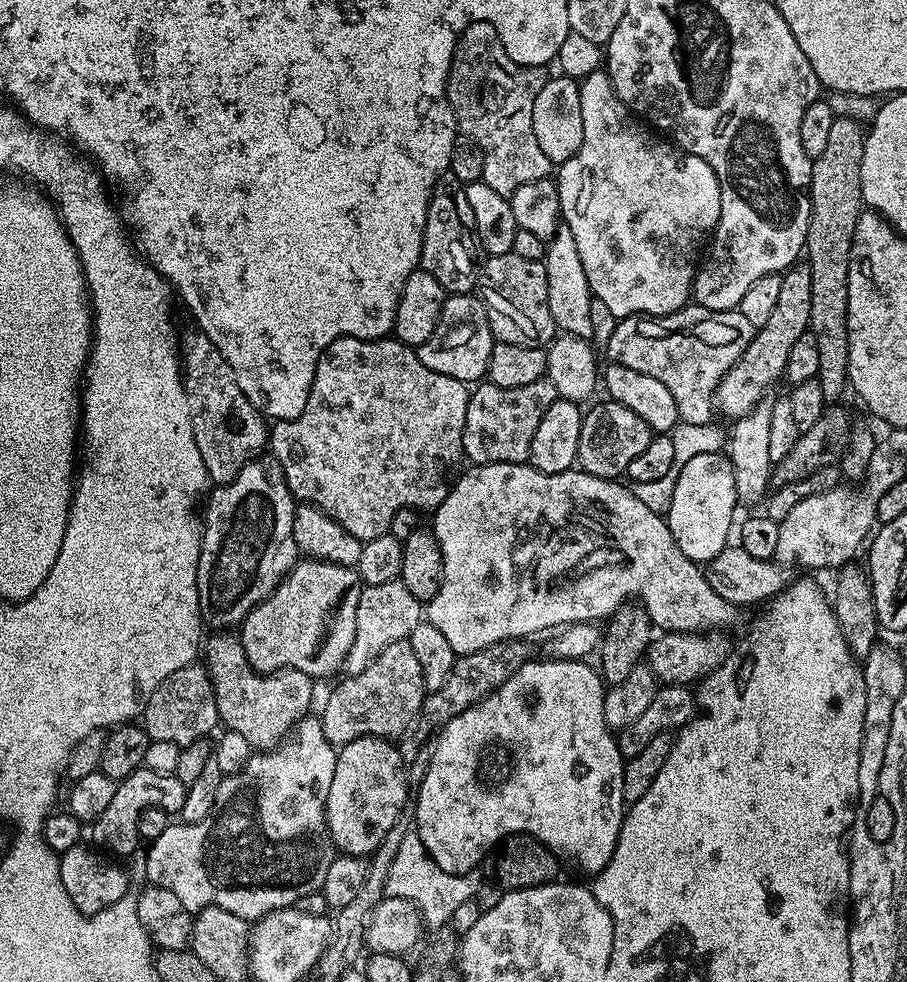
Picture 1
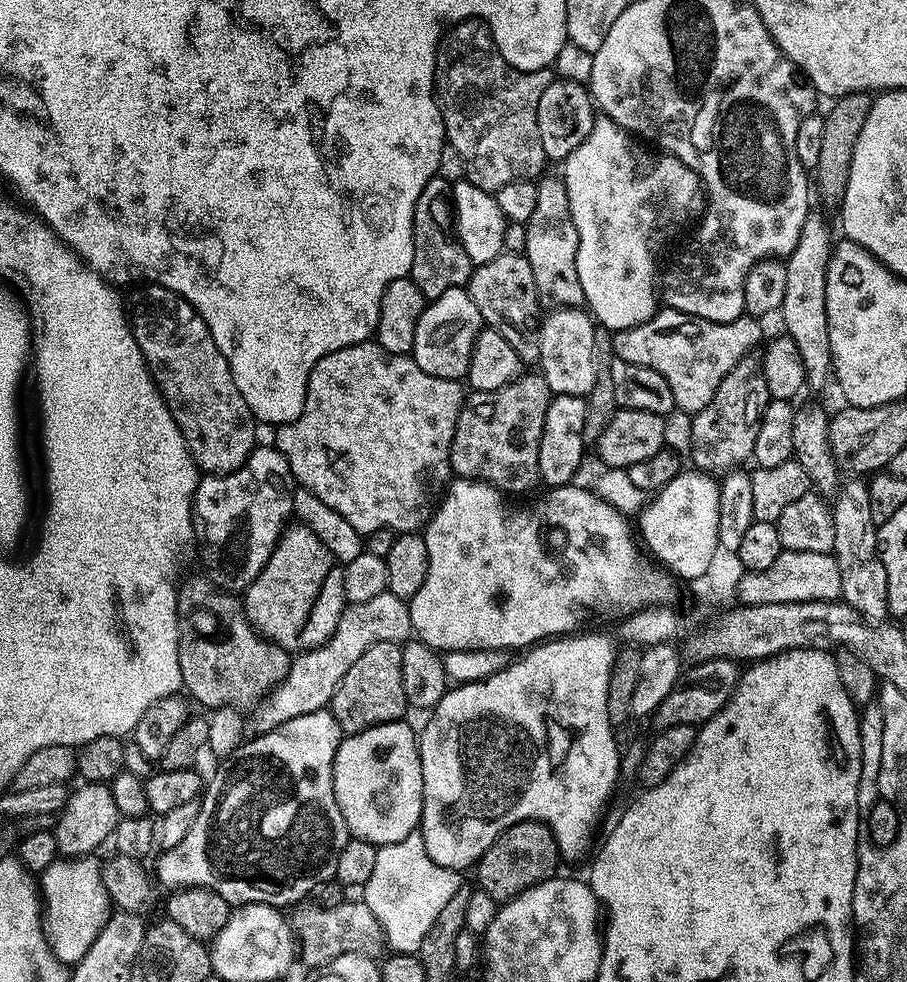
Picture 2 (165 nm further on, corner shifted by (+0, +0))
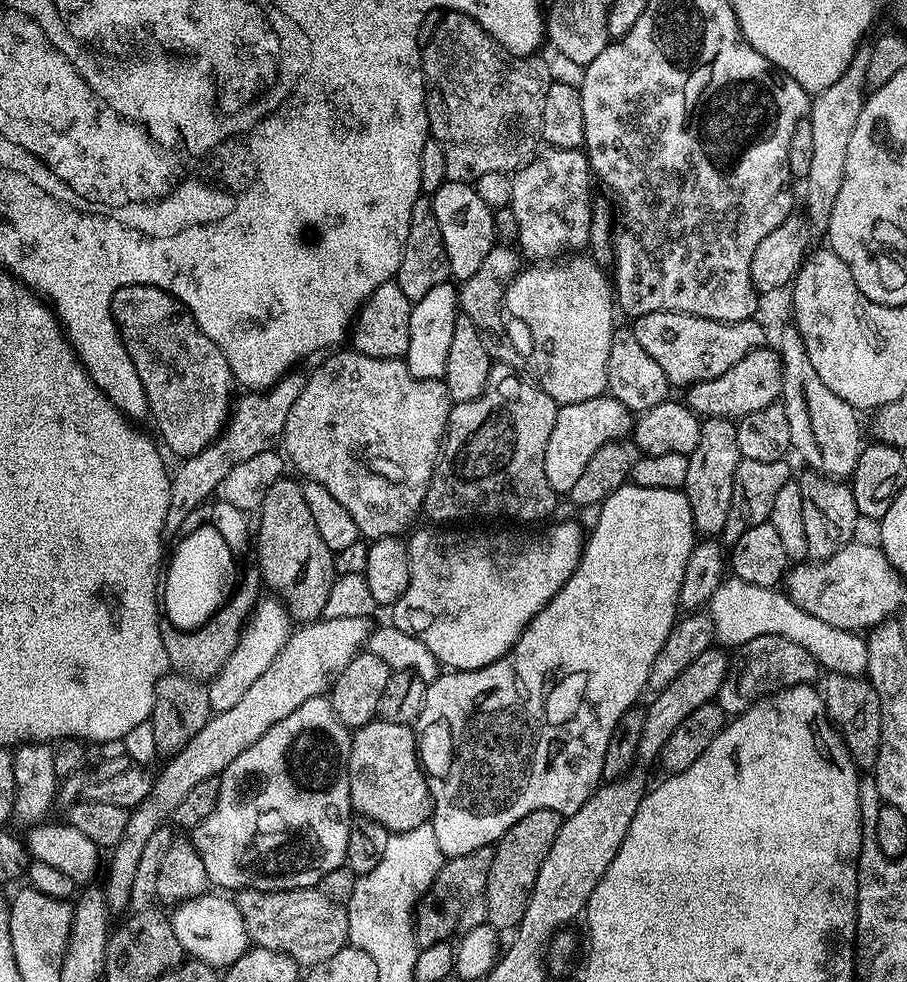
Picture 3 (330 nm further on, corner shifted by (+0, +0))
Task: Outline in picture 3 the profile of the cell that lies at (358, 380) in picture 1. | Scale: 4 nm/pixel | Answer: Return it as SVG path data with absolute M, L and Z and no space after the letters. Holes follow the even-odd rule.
M347 350L348 352L340 351L333 351L331 355L324 358L329 358L329 360L322 361L317 366L316 373L313 376L309 375L305 379L302 394L298 394L298 402L294 402L294 407L286 418L286 426L284 427L284 435L282 437L283 455L291 467L293 464L301 472L299 475L304 480L318 482L318 486L326 486L326 490L330 490L330 494L334 494L334 499L350 513L350 518L354 518L361 537L365 541L371 542L378 538L386 538L387 536L403 537L417 523L417 521L415 522L416 515L418 517L421 515L424 499L426 498L426 490L432 481L436 462L440 459L440 450L444 443L444 433L448 431L448 410L450 407L448 388L443 380L419 380L414 378L414 374L410 374L408 365L403 359L370 358L366 354L355 350Z

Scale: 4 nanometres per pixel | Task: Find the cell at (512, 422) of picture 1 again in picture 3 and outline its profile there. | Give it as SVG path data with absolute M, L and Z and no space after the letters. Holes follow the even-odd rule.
M493 363L486 390L478 398L461 404L453 403L448 410L448 431L440 459L426 490L423 515L448 526L451 520L472 520L475 516L505 516L508 520L547 521L556 508L558 493L546 482L546 442L554 430L558 405L531 379L523 380L521 373L508 364Z

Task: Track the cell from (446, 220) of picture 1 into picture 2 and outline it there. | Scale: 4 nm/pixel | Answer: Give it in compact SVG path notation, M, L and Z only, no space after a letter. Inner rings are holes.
M437 174L426 182L414 206L411 234L414 262L410 279L418 286L418 290L422 290L424 299L428 302L437 300L442 294L446 294L446 290L465 287L472 277L472 259L468 257L466 250L462 250L460 240L456 237L451 194L452 184Z

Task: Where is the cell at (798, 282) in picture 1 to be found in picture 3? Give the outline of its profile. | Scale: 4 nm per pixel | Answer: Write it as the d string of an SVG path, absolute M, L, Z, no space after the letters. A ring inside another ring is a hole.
M708 418L700 425L698 446L688 455L684 497L690 502L690 514L697 533L704 538L716 538L726 526L730 502L736 493L736 471L741 462L736 424L728 418Z

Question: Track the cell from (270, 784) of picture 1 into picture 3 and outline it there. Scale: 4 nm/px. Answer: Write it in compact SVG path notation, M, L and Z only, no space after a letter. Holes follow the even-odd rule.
M324 696L310 698L310 702L302 702L294 710L294 714L286 714L282 722L270 726L254 746L242 750L230 766L220 773L220 793L218 794L218 806L214 806L210 818L206 818L198 827L191 829L190 843L198 850L198 858L206 865L206 874L217 889L228 890L232 888L233 893L243 892L244 889L258 890L259 892L285 892L295 888L315 888L319 885L320 879L330 870L338 870L346 864L346 842L350 838L350 830L354 819L354 809L350 798L350 750L352 749L352 732L345 728L344 723L339 720L332 709L331 699Z

